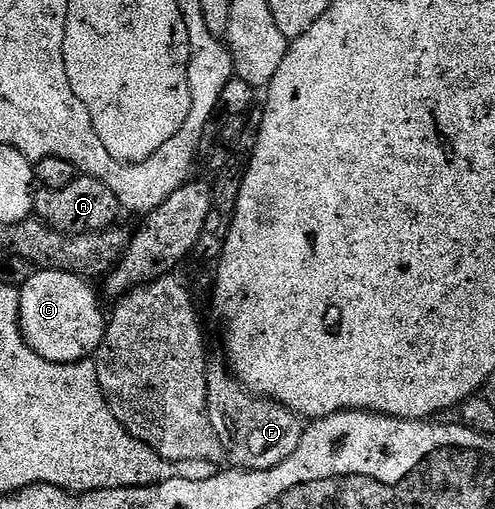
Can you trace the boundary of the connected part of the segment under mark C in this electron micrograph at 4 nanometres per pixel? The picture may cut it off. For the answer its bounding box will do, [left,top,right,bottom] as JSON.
[19,270,107,363]

